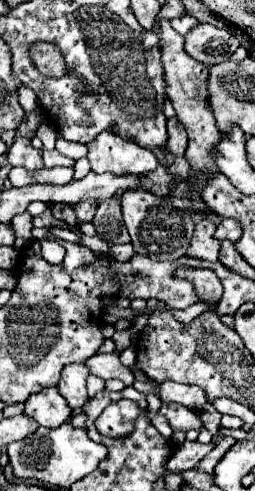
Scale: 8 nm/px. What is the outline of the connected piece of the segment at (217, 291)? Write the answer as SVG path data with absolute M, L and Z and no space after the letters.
M181 267L179 277L185 277L195 285L199 299L203 299L203 301L219 301L223 287L221 287L221 281L217 279L217 275L213 271Z

